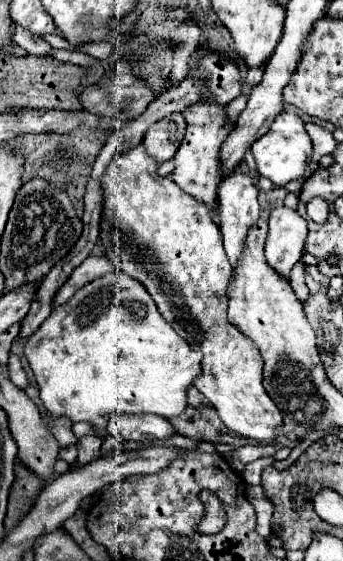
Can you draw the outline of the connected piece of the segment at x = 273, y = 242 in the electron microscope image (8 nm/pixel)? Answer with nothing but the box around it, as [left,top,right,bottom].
[264,208,308,278]

